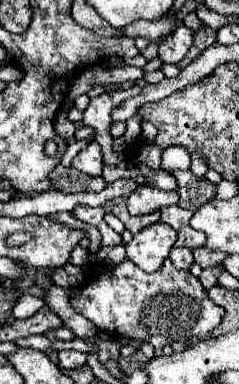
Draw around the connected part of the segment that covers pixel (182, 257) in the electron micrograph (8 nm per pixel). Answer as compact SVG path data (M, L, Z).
M173 248L171 254L169 254L169 258L181 270L189 270L191 264L193 264L193 254L191 254L189 248Z

